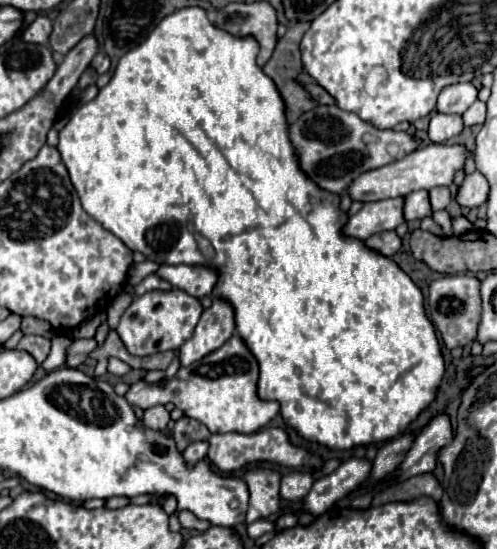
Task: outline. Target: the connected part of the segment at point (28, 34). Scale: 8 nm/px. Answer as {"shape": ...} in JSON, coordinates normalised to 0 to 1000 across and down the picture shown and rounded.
{"shape":[[[74,29],[74,33],[46,55],[42,69],[46,69],[50,77],[62,77],[62,80],[95,80],[99,62],[103,62],[103,40],[99,40],[99,33]]]}

